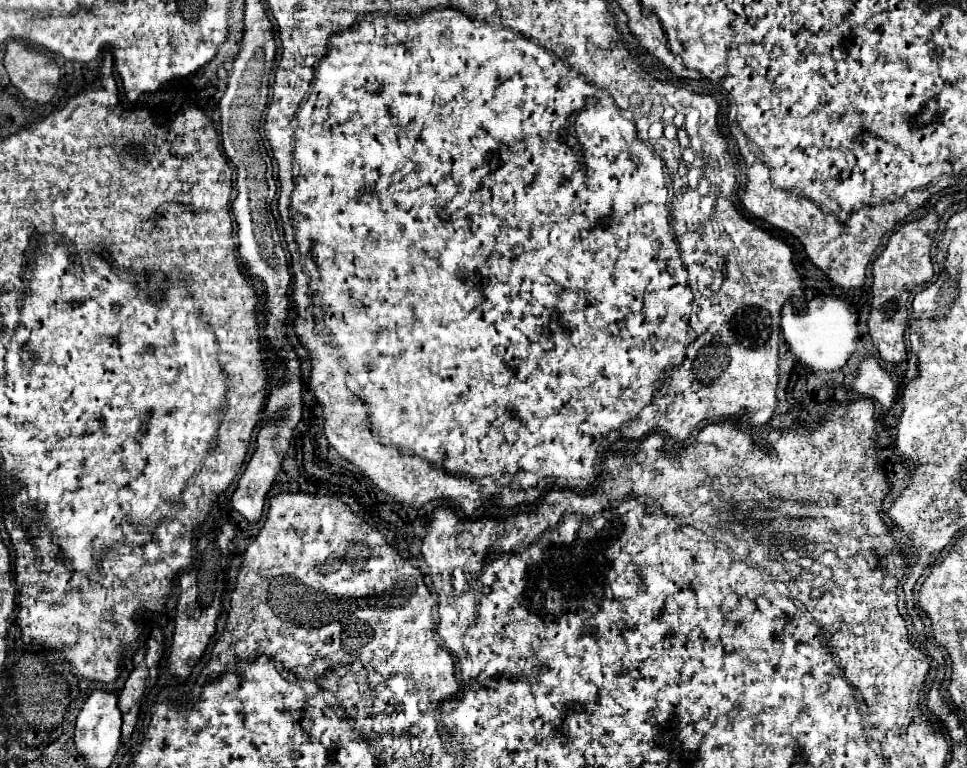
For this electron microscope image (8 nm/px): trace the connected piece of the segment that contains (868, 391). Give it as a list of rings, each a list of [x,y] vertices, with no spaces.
[[[872,357],[862,361],[858,377],[854,381],[854,391],[858,391],[864,397],[874,399],[884,411],[888,411],[892,407],[892,403],[898,395],[886,369],[882,369],[880,363]]]

